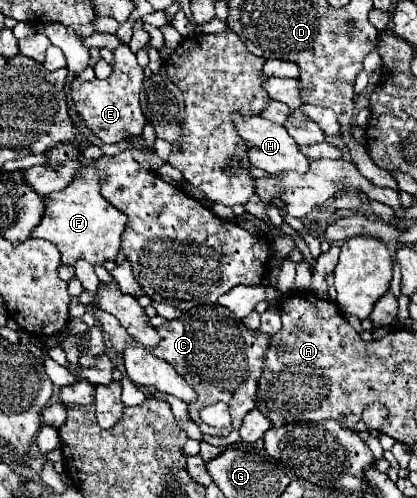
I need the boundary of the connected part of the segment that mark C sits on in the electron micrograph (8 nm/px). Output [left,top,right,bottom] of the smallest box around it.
[153,305,271,437]

